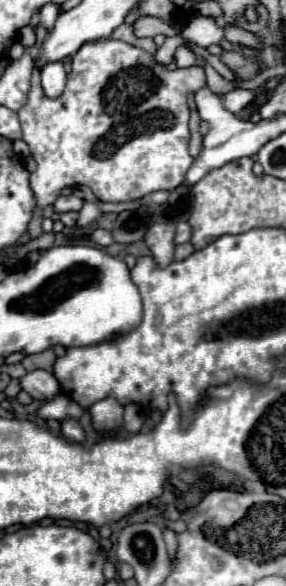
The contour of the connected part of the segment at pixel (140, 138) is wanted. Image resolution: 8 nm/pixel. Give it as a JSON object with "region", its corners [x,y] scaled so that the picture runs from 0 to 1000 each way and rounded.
{"region":[[[364,65],[364,68],[329,68],[329,72],[301,72],[259,96],[252,102],[252,123],[238,126],[238,143],[217,157],[217,164],[203,167],[168,167],[154,157],[147,157],[147,147],[140,147],[140,126],[133,119],[112,123],[112,137],[105,137],[105,157],[98,157],[98,174],[63,188],[63,201],[70,201],[70,212],[77,212],[77,229],[84,229],[84,242],[98,246],[105,259],[112,259],[112,270],[126,273],[126,290],[105,297],[105,321],[119,328],[119,341],[126,341],[126,352],[119,352],[119,365],[112,365],[112,375],[105,375],[105,386],[98,386],[98,403],[119,410],[133,403],[154,399],[147,392],[147,372],[154,372],[154,358],[161,352],[182,352],[182,345],[210,334],[210,324],[245,317],[245,321],[266,321],[266,317],[308,317],[329,334],[357,345],[462,345],[462,341],[483,341],[510,331],[531,331],[531,328],[552,328],[552,324],[608,324],[615,317],[629,317],[643,311],[643,300],[650,294],[664,290],[664,283],[678,280],[678,270],[657,263],[657,195],[664,195],[664,184],[650,177],[650,160],[657,157],[685,157],[699,150],[720,147],[720,130],[713,130],[713,116],[699,113],[671,113],[671,116],[643,116],[643,119],[587,119],[580,113],[559,113],[531,92],[476,82],[476,78],[455,78],[441,72],[420,72],[420,68],[392,68],[392,65]]]}

